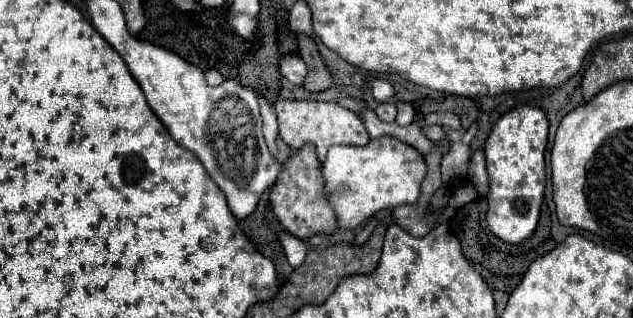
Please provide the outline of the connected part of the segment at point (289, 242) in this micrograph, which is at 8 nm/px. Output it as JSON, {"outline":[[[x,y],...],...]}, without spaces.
{"outline":[[[279,226],[279,240],[281,240],[281,244],[283,244],[283,248],[285,248],[285,254],[287,254],[287,260],[289,260],[289,264],[291,264],[291,268],[297,268],[297,266],[301,266],[301,262],[305,260],[305,254],[307,254],[307,246],[305,246],[305,242],[303,240],[299,240],[299,238],[295,238],[293,234],[289,234],[285,228],[281,228]]]}

